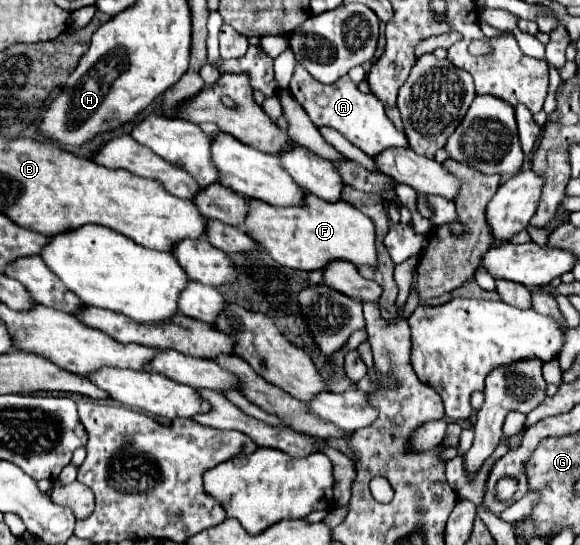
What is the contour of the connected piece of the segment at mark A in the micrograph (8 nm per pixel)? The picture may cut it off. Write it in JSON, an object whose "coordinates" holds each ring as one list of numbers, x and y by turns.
{"coordinates":[[301,64,295,66,295,74,289,84,289,92,293,98,301,104,301,108,307,112,311,122,321,128,329,126,337,132,341,132,351,144,361,148,367,156,375,158,387,148,407,148,409,142,403,132,395,128,395,124,385,116,383,102,375,98,375,94,363,94,359,92,357,84,345,74,335,84,321,84,315,78,311,78]]}

